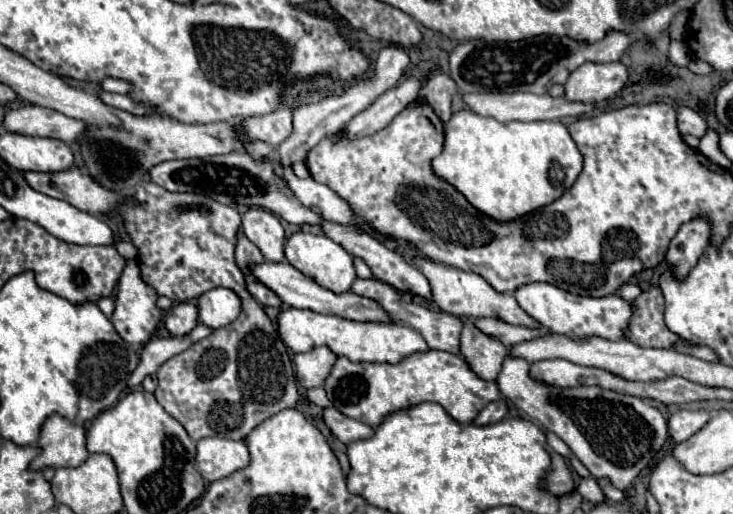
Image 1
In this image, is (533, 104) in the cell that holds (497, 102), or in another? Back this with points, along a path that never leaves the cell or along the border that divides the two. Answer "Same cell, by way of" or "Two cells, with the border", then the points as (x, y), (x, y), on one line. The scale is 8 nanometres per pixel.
Same cell, by way of (517, 112)

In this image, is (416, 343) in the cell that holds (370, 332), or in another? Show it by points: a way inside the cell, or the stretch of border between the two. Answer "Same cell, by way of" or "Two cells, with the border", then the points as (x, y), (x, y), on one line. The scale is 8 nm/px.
Same cell, by way of (388, 333), (396, 347)

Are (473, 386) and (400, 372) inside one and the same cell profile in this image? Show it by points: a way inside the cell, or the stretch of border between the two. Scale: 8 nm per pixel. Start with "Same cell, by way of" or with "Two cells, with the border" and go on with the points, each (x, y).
Same cell, by way of (452, 369), (434, 373), (423, 369), (410, 364)

